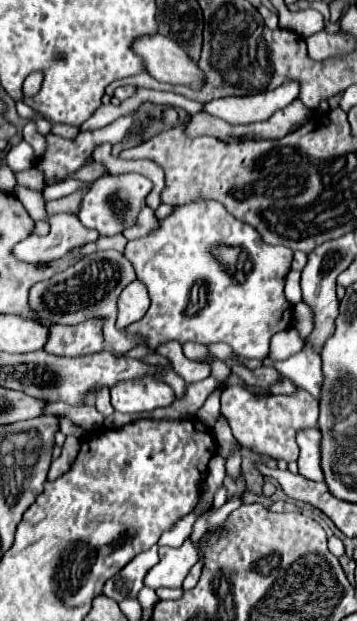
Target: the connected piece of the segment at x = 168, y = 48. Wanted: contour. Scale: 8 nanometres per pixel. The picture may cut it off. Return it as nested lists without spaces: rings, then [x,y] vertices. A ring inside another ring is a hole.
[[[160,33],[134,39],[130,49],[144,61],[146,73],[156,81],[190,85],[192,89],[198,89],[198,83],[202,83],[202,71],[198,65],[190,63],[190,57],[182,51],[182,47],[178,47],[178,43]]]

